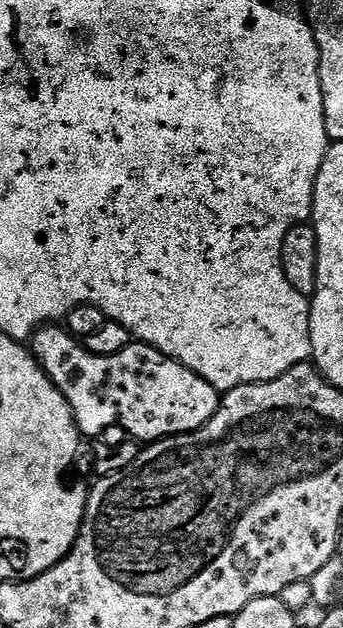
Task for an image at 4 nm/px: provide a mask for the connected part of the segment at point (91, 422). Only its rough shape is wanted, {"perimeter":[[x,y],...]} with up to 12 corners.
{"perimeter":[[62,325],[29,342],[84,439],[188,434],[220,391],[135,340],[97,356]]}

